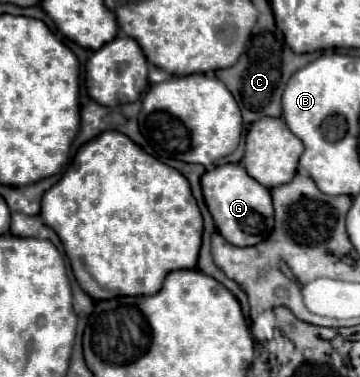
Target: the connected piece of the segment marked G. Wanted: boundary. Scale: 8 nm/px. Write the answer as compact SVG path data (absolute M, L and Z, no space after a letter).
M226 163L206 171L200 179L202 195L206 199L208 211L220 231L220 235L238 247L248 247L264 241L274 227L274 209L270 191L252 179L240 163Z

